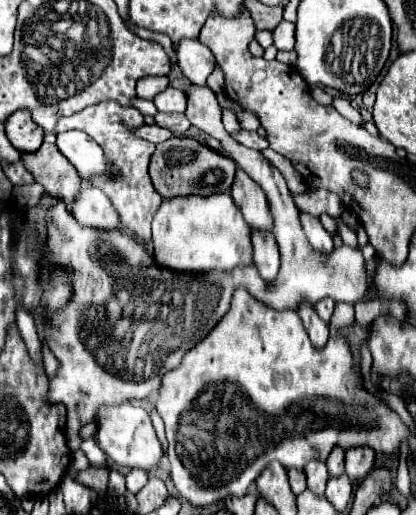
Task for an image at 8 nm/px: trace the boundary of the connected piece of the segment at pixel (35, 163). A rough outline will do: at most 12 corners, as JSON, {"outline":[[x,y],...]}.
{"outline":[[55,144],[23,154],[49,196],[71,208],[81,178]]}

